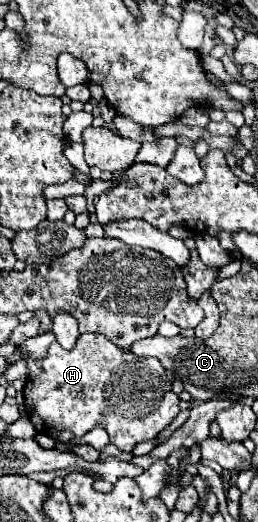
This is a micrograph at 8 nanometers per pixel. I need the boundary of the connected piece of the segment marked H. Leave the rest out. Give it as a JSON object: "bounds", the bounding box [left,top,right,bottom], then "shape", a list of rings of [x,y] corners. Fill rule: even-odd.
{"bounds":[23,333,179,451],"shape":[[[85,333],[71,351],[53,341],[43,359],[27,359],[27,369],[29,377],[23,387],[27,415],[39,433],[47,433],[55,441],[79,439],[91,429],[103,427],[117,449],[131,451],[137,443],[155,439],[179,413],[179,397],[171,391],[163,365],[155,357],[139,357],[119,349],[107,337]]]}

